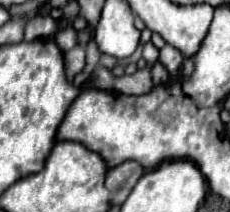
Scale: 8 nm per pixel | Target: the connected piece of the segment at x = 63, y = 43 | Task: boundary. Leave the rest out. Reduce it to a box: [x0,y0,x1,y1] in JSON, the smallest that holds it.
[55,29,75,53]

